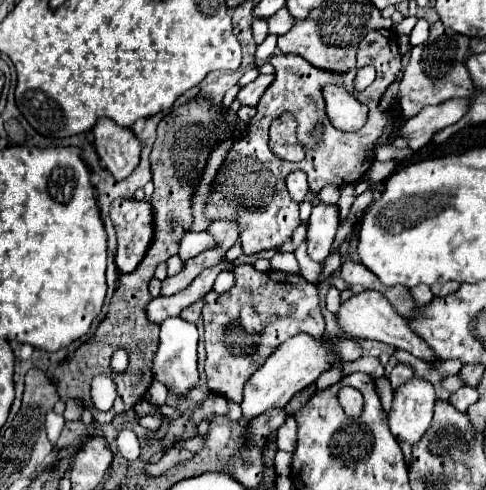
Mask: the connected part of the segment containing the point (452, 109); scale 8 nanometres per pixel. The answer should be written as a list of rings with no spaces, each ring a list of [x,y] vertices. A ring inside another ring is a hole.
[[[449,99],[449,103],[425,107],[419,115],[407,119],[399,131],[407,139],[409,147],[417,151],[427,145],[437,131],[457,123],[465,115],[465,107],[469,107],[469,99]]]

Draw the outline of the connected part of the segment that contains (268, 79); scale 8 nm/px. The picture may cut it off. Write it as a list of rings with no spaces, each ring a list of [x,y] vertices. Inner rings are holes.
[[[259,75],[255,81],[251,81],[249,85],[245,85],[241,89],[241,93],[239,93],[237,99],[243,105],[253,105],[255,107],[259,103],[261,95],[265,93],[265,87],[269,87],[269,83],[273,83],[273,75]]]

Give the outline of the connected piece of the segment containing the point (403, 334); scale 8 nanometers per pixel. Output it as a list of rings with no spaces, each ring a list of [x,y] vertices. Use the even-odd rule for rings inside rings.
[[[363,291],[359,295],[353,295],[351,299],[343,301],[339,313],[337,313],[337,319],[339,319],[339,327],[353,335],[353,337],[363,337],[363,339],[377,339],[377,341],[383,341],[391,347],[397,347],[397,349],[405,349],[409,351],[411,355],[415,355],[417,359],[425,361],[425,363],[437,363],[439,359],[433,359],[433,351],[429,351],[429,345],[409,327],[409,321],[405,317],[401,317],[393,305],[379,293],[379,291]]]

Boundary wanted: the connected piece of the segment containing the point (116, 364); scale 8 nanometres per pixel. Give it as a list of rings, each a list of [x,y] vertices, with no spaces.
[[[119,349],[119,351],[115,351],[113,353],[113,359],[111,359],[111,367],[115,369],[115,371],[119,371],[119,373],[123,373],[125,369],[127,369],[127,353],[123,351],[123,349]]]

